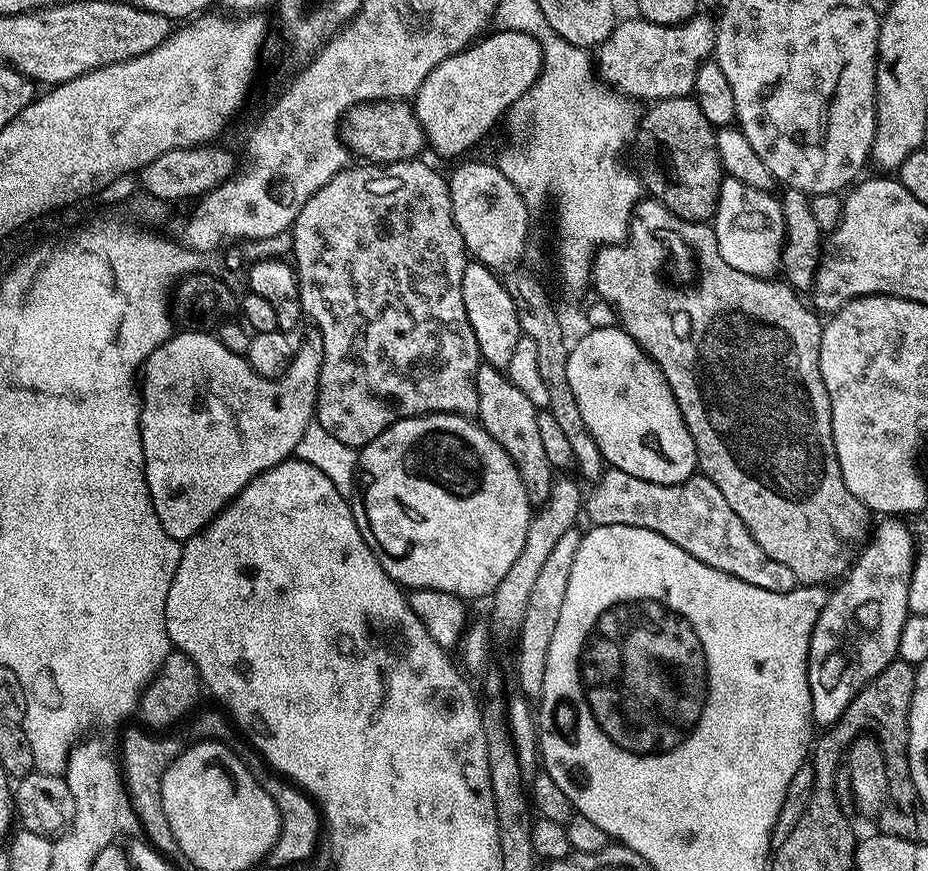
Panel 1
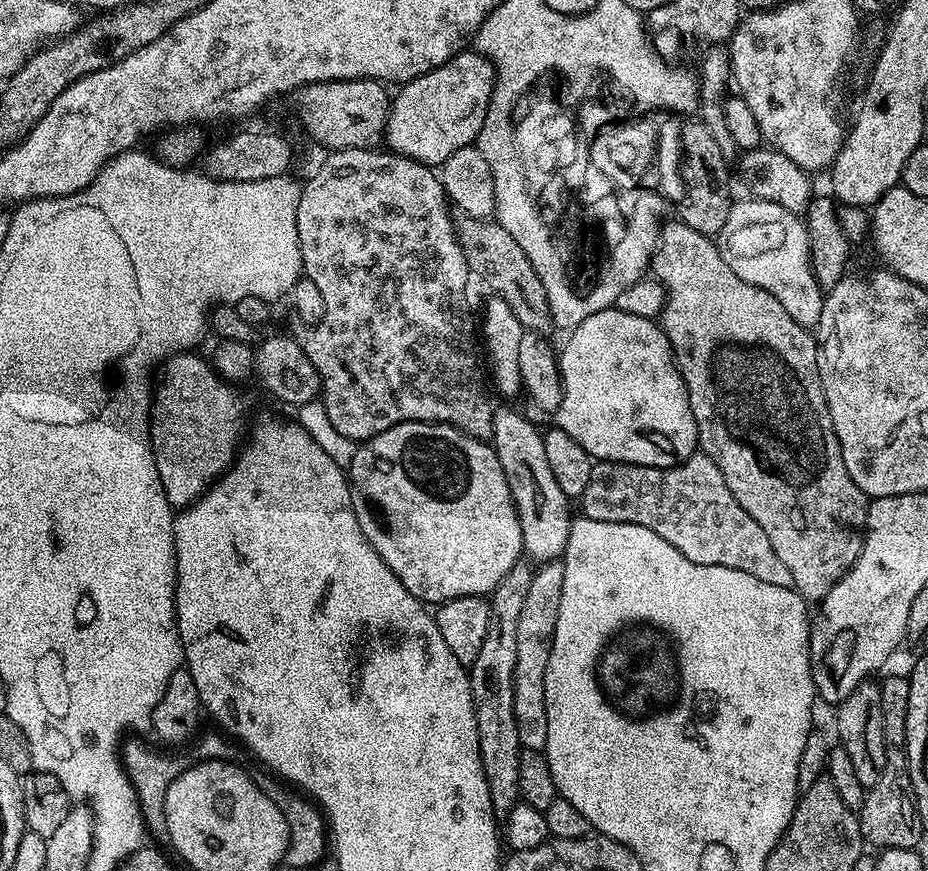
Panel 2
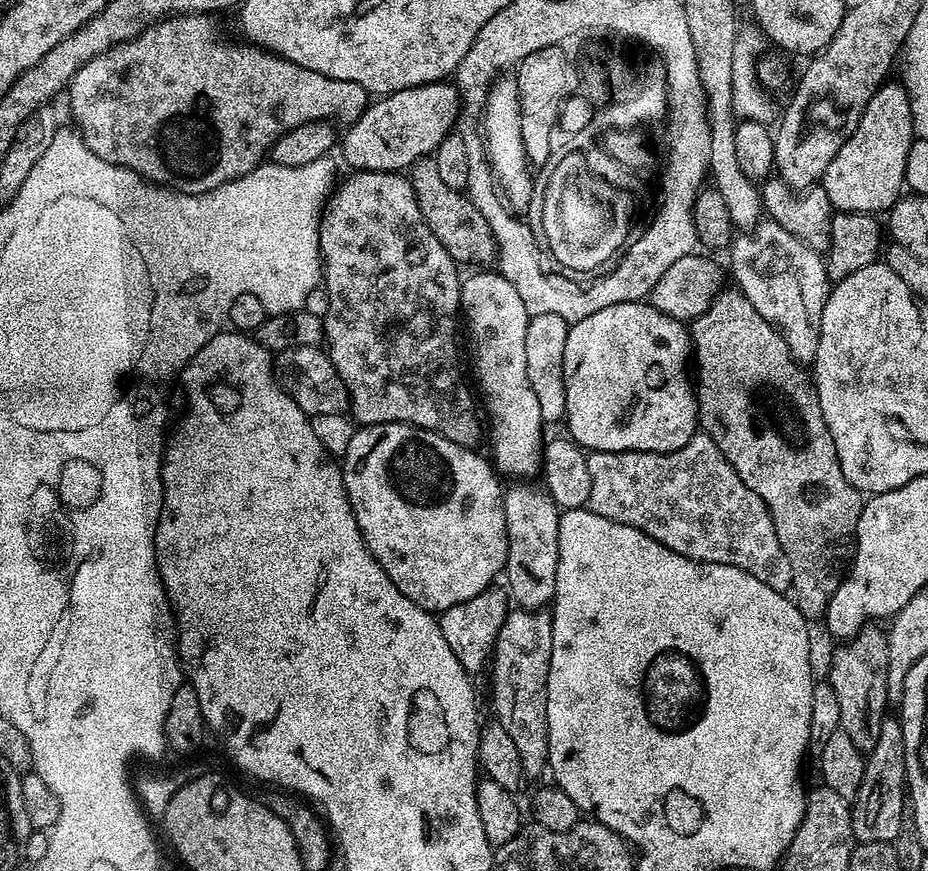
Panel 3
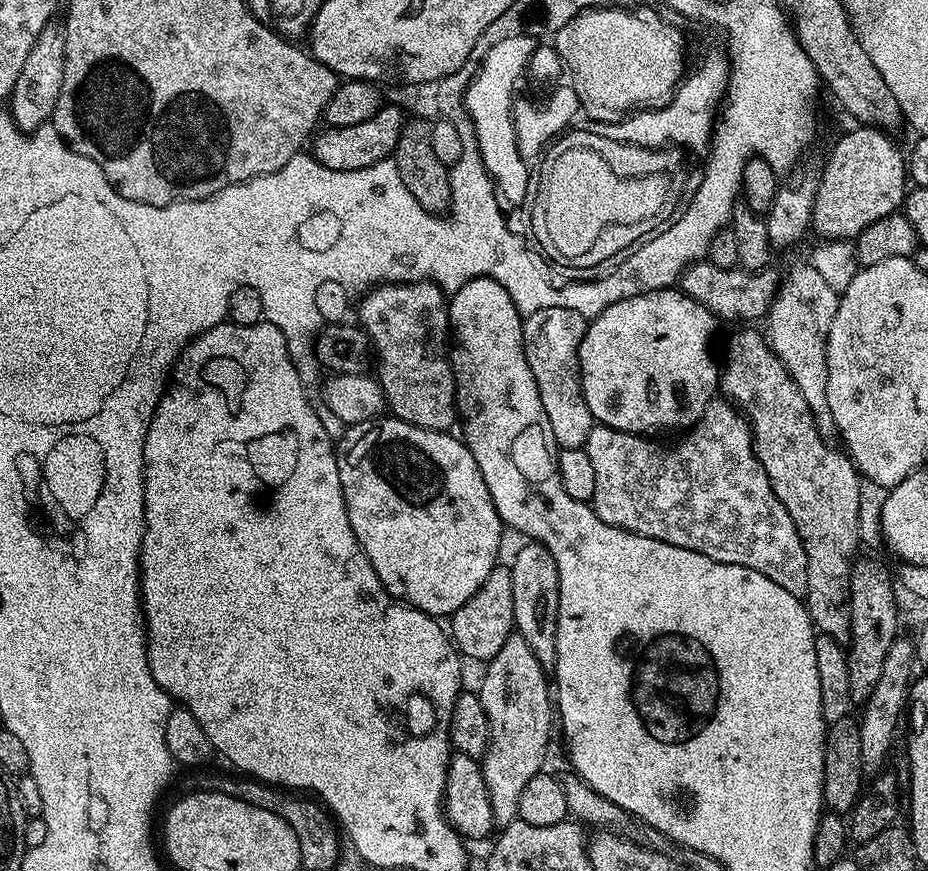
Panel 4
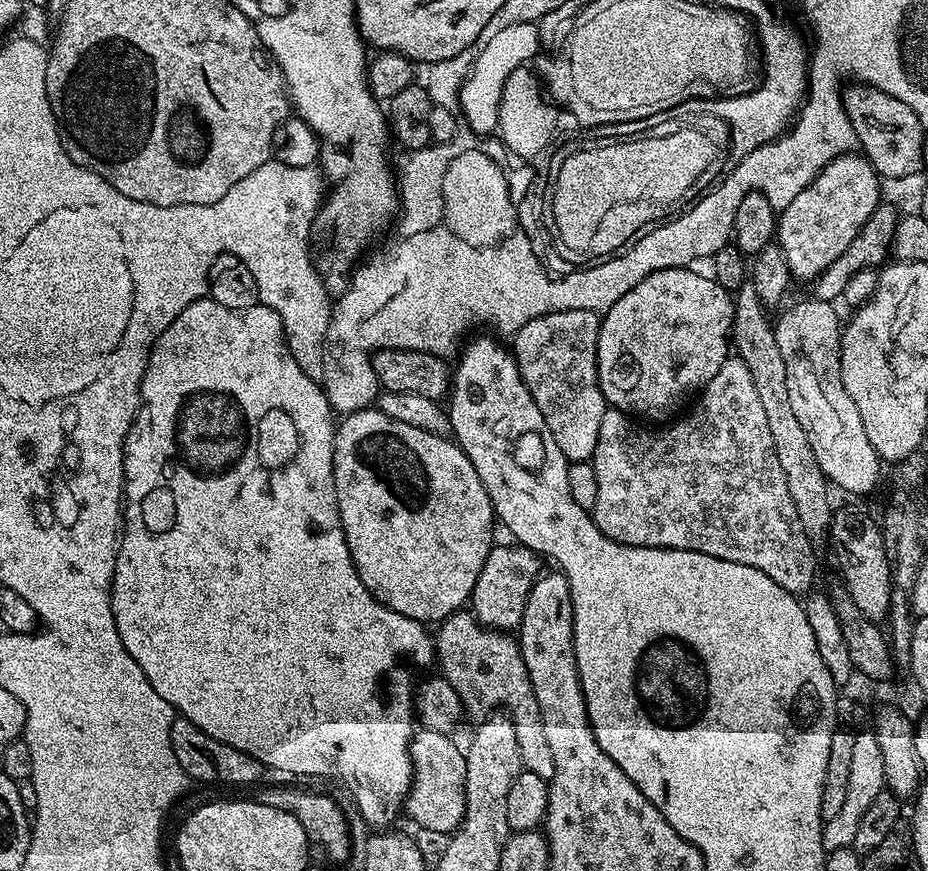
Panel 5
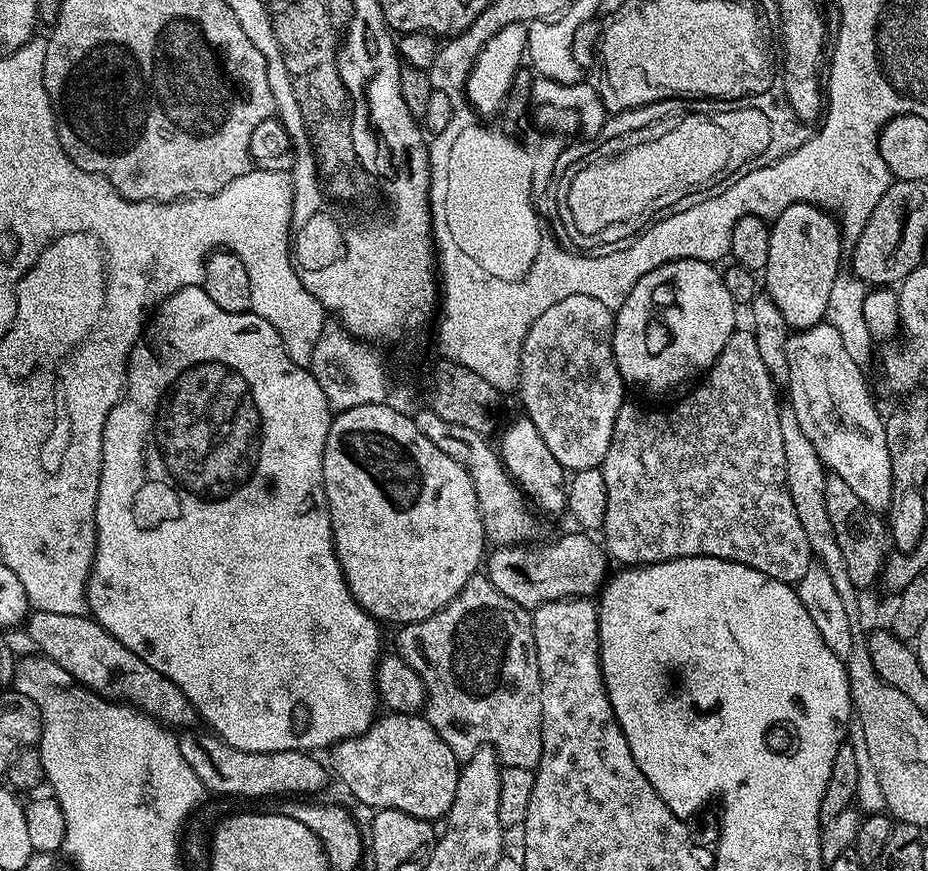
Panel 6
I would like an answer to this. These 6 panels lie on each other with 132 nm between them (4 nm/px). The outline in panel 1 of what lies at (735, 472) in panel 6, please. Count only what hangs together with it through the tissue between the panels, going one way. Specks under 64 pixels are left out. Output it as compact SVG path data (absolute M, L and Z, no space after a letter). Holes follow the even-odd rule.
M609 467L600 476L600 479L587 489L582 500L582 512L588 516L588 524L592 526L638 526L642 530L654 530L662 534L662 538L670 538L674 546L682 546L686 554L698 558L698 562L706 562L706 566L714 566L714 570L722 570L734 578L742 578L742 582L750 582L750 586L762 586L762 590L774 590L775 592L791 592L794 581L790 570L782 566L782 562L774 562L760 549L758 542L746 530L742 518L730 510L730 502L722 498L722 490L710 482L702 474L692 476L681 484L659 484L658 482L646 482L642 478L634 478L634 474L626 474L626 470L618 470Z

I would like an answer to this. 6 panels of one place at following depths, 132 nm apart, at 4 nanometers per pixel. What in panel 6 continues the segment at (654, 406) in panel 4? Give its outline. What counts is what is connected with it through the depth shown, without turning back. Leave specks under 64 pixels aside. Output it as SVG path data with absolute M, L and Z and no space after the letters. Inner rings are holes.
M672 260L669 264L659 264L636 283L626 302L622 302L622 306L614 312L612 349L625 385L632 387L633 384L648 392L668 392L675 384L691 376L699 377L712 367L722 346L737 331L736 312L738 306L726 291L721 269L715 263L706 260Z

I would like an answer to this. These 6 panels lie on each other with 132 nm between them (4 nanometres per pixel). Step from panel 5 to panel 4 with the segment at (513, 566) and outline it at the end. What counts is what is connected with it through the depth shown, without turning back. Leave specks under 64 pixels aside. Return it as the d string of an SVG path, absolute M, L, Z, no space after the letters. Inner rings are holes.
M498 566L482 582L482 586L450 617L450 639L461 657L487 662L493 660L502 646L513 635L512 574L507 567Z

